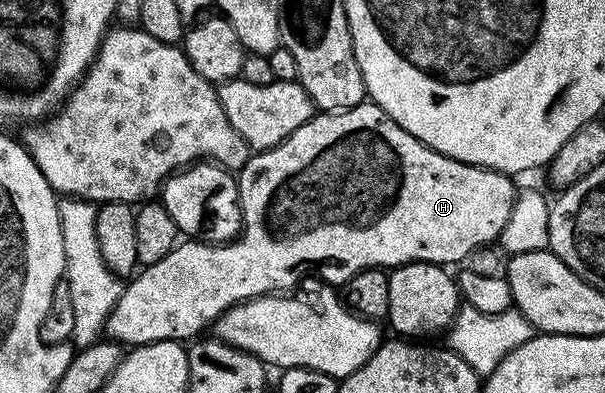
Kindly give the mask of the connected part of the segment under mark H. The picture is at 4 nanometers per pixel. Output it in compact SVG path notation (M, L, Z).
M364 101L347 111L315 114L282 143L251 154L237 172L236 178L238 195L242 198L241 235L237 239L221 245L201 241L182 241L172 249L172 253L168 253L168 257L164 257L164 261L156 261L156 265L151 267L142 267L140 273L135 274L123 286L122 295L106 319L104 331L113 342L123 345L141 345L156 341L168 341L169 339L193 340L195 337L201 336L203 334L201 331L206 326L207 330L229 307L234 307L238 303L255 299L261 295L286 293L297 288L294 286L305 277L306 271L310 275L319 275L322 278L319 280L323 284L345 285L352 277L356 277L356 273L366 270L367 267L393 269L412 262L430 262L441 265L458 263L461 259L468 258L477 247L482 247L485 243L492 242L493 239L495 242L501 236L504 225L508 225L510 220L516 194L516 186L514 187L513 181L510 180L513 178L509 174L491 171L484 167L473 167L471 163L461 163L447 155L436 153L435 150L423 145L416 137L412 137L412 133L405 131L399 123L392 121L392 117L388 117L388 113L384 113L384 109L380 109L373 101Z

